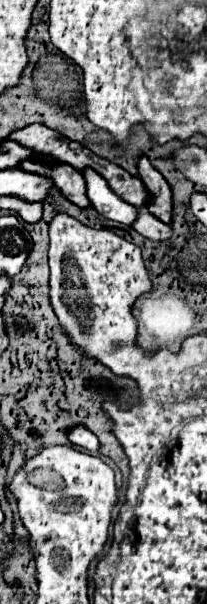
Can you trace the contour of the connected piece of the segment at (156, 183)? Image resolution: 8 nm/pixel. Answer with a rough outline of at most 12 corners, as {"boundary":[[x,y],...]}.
{"boundary":[[139,156],[139,178],[151,194],[147,210],[159,220],[171,222],[171,188],[151,166]]}

